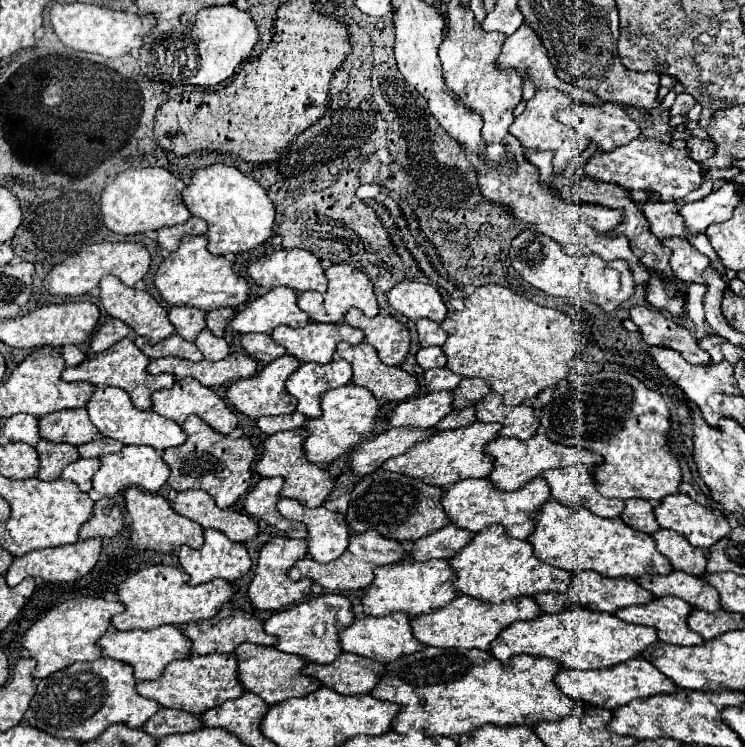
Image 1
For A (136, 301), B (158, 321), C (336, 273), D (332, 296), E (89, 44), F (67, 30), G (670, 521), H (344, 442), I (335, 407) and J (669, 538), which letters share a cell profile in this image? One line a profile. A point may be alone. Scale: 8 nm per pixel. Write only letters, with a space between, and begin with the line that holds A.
A B
C D
E F
G
H I
J

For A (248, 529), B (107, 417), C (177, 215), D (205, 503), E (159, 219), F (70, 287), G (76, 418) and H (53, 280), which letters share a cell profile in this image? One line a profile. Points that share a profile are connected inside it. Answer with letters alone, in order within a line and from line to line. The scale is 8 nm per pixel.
A D
B
C E
F H
G

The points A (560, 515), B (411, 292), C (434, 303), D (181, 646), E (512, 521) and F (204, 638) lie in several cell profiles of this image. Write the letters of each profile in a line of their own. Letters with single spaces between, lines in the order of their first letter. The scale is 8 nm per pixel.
A
B C
D
E
F

